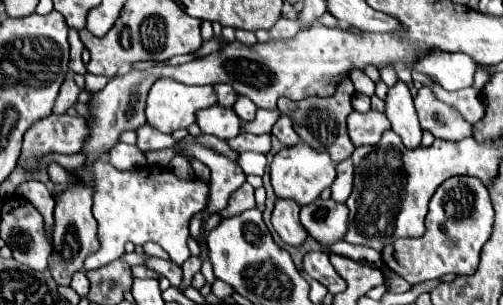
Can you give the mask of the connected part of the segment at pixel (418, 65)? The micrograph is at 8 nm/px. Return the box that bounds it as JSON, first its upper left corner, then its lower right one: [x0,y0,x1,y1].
[413,53,477,91]

